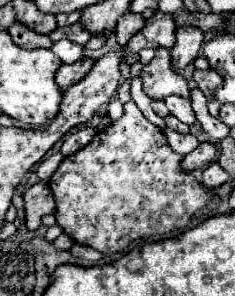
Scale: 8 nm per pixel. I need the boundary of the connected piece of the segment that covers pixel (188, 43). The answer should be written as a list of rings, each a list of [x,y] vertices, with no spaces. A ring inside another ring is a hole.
[[[180,26],[176,32],[176,44],[170,50],[172,54],[172,66],[176,70],[186,68],[190,62],[194,62],[200,54],[204,42],[204,34],[202,30],[198,30],[196,26]]]

